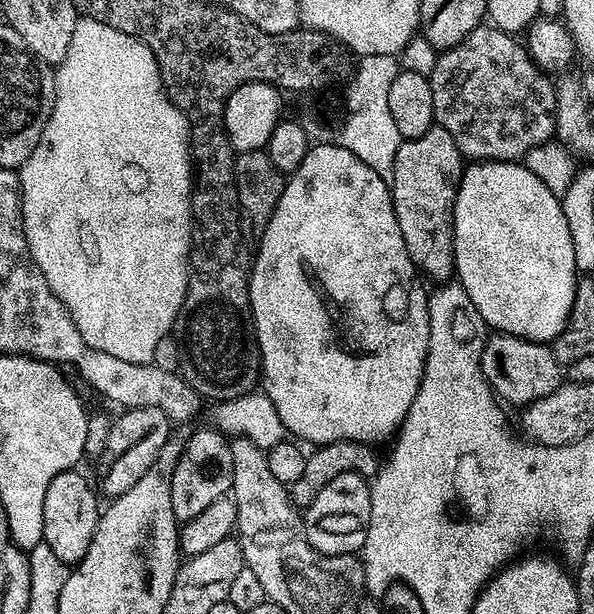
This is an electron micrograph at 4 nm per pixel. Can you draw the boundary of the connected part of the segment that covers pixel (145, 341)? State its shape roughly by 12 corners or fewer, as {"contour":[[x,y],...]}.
{"contour":[[77,20],[18,170],[79,340],[146,365],[188,290],[188,120]]}

